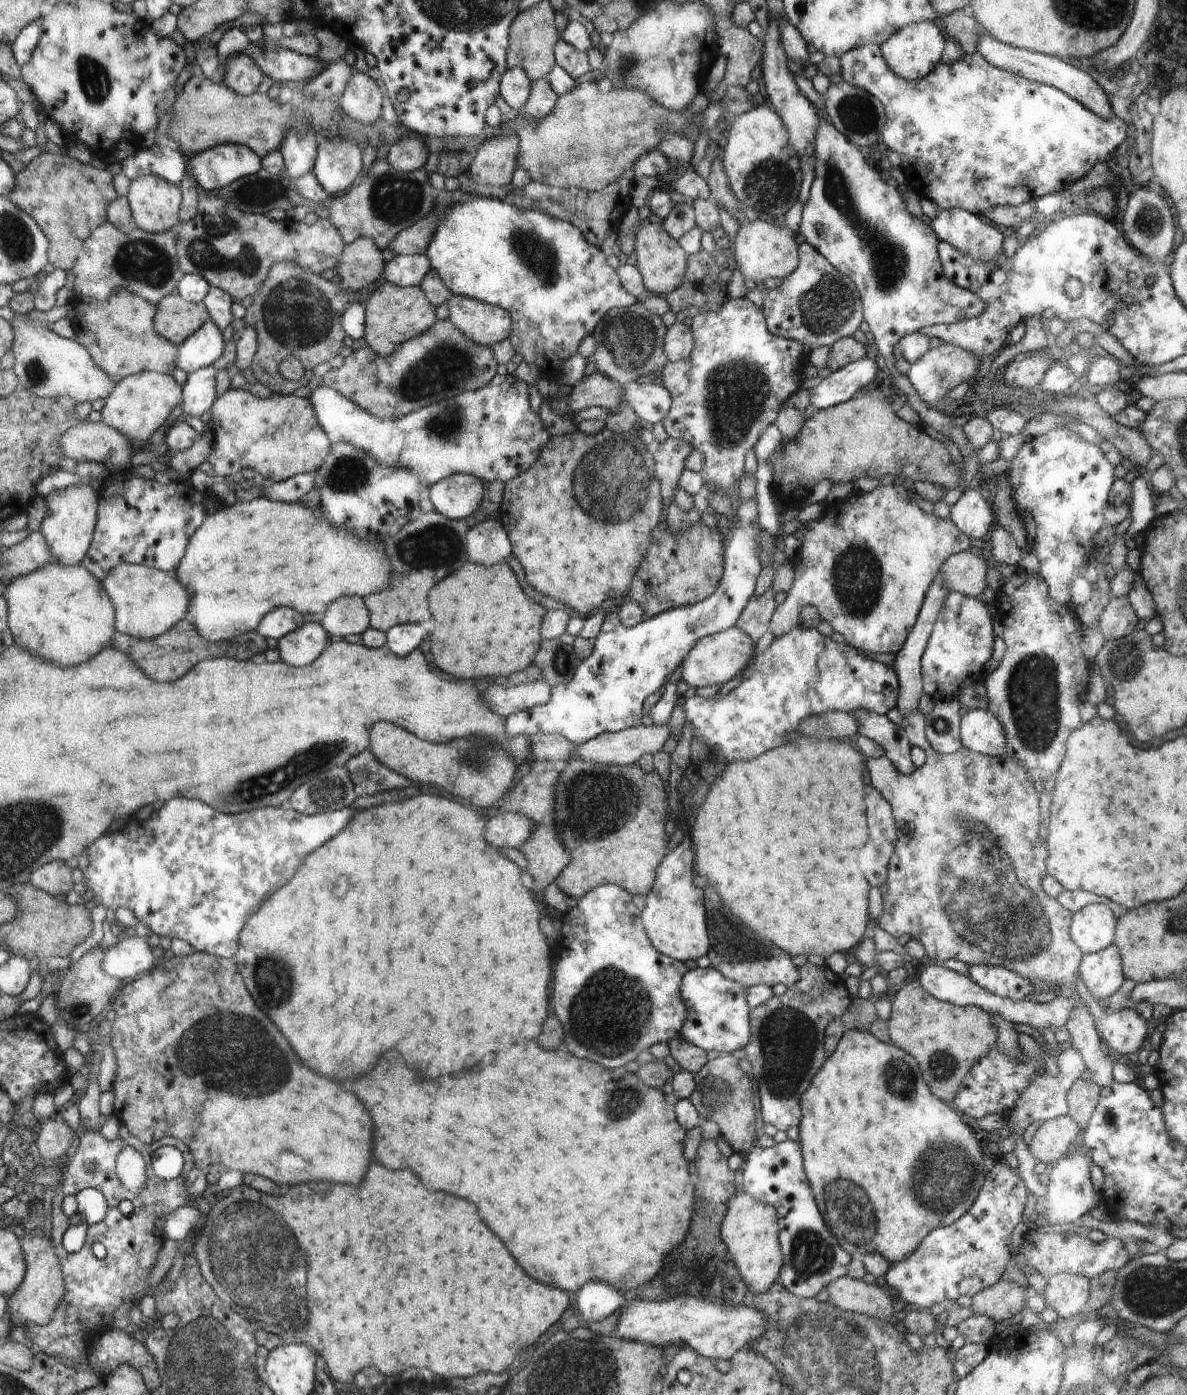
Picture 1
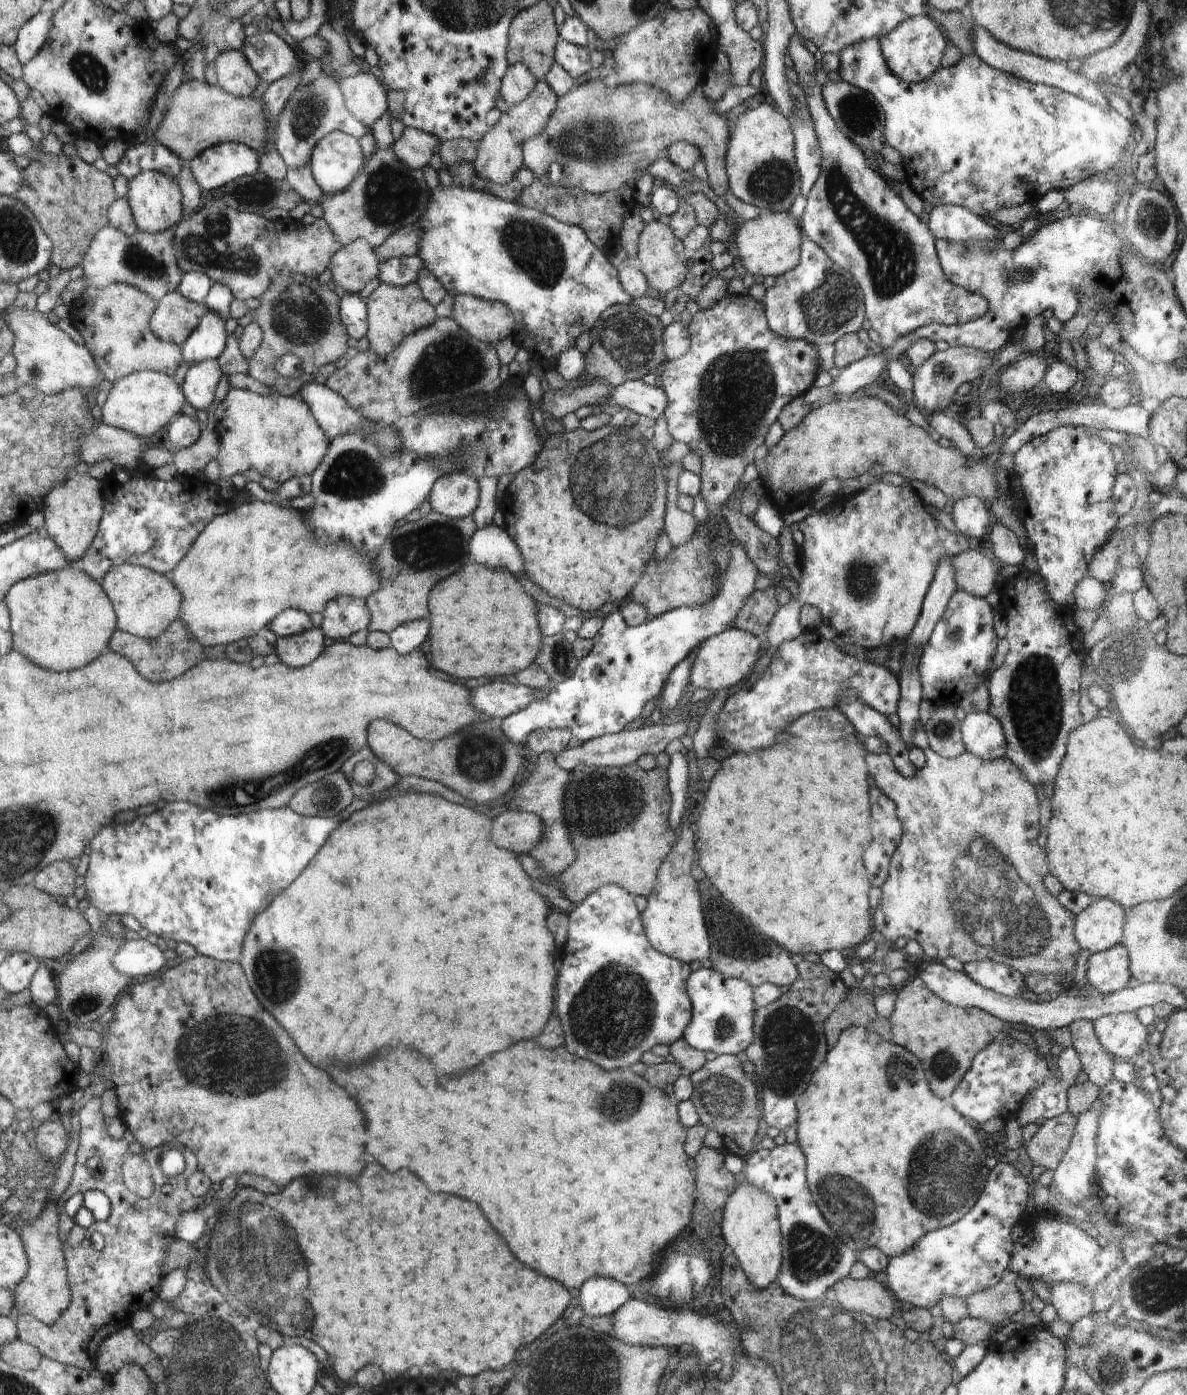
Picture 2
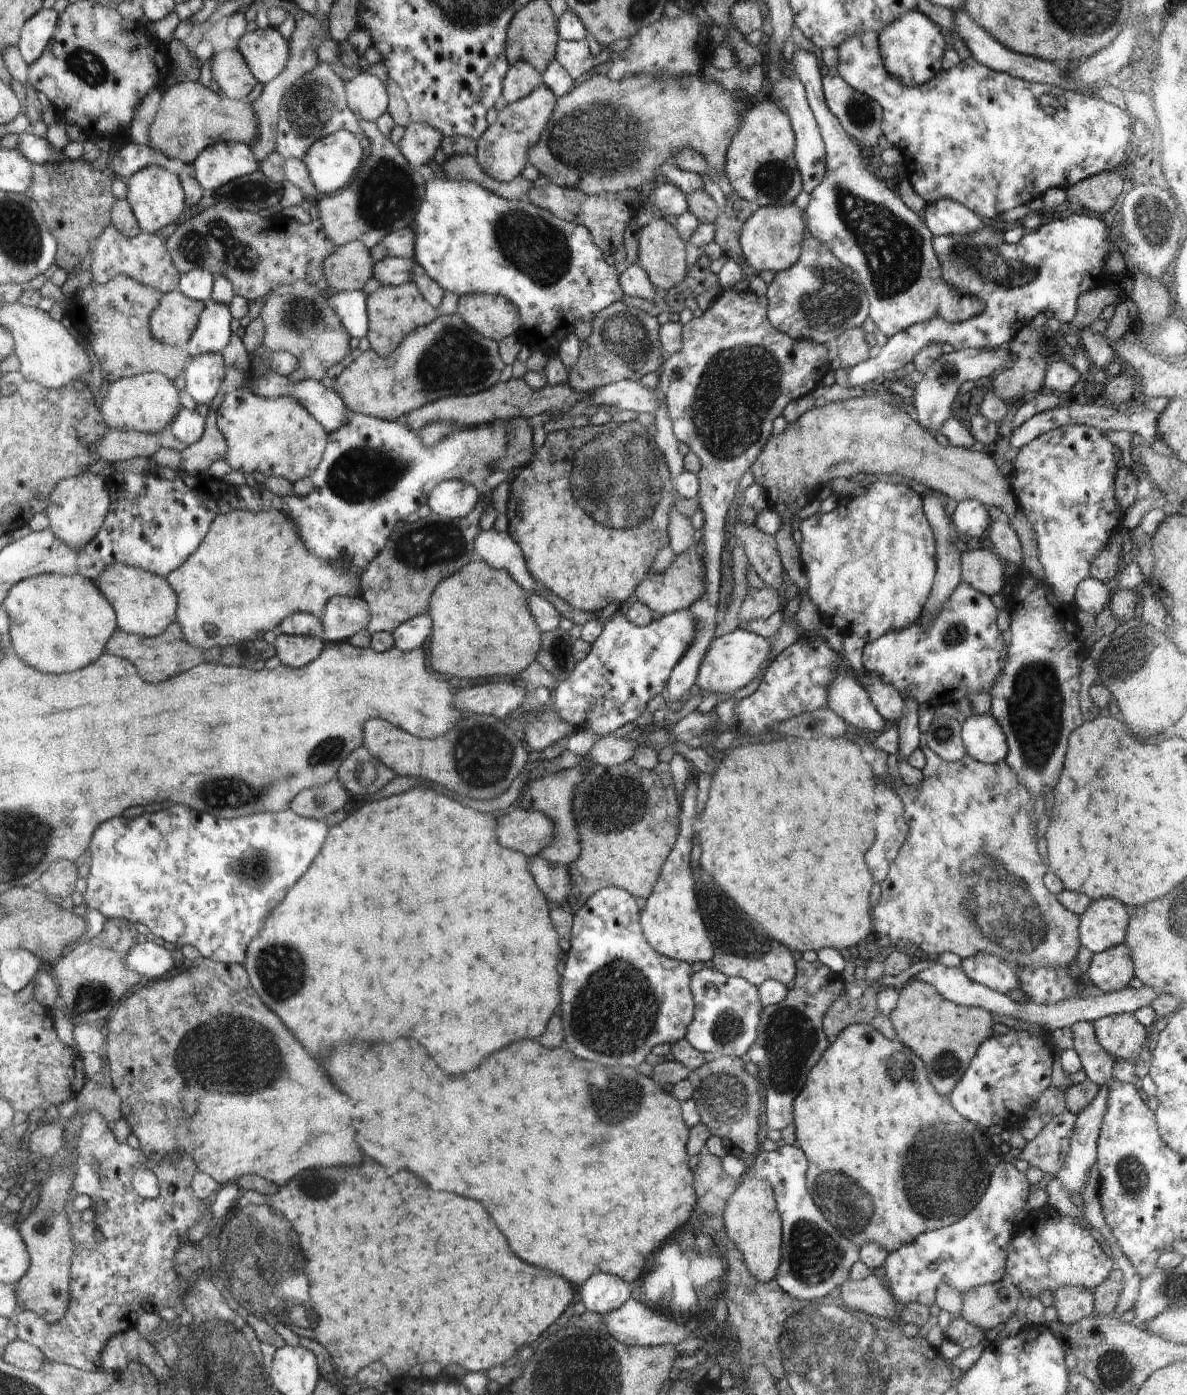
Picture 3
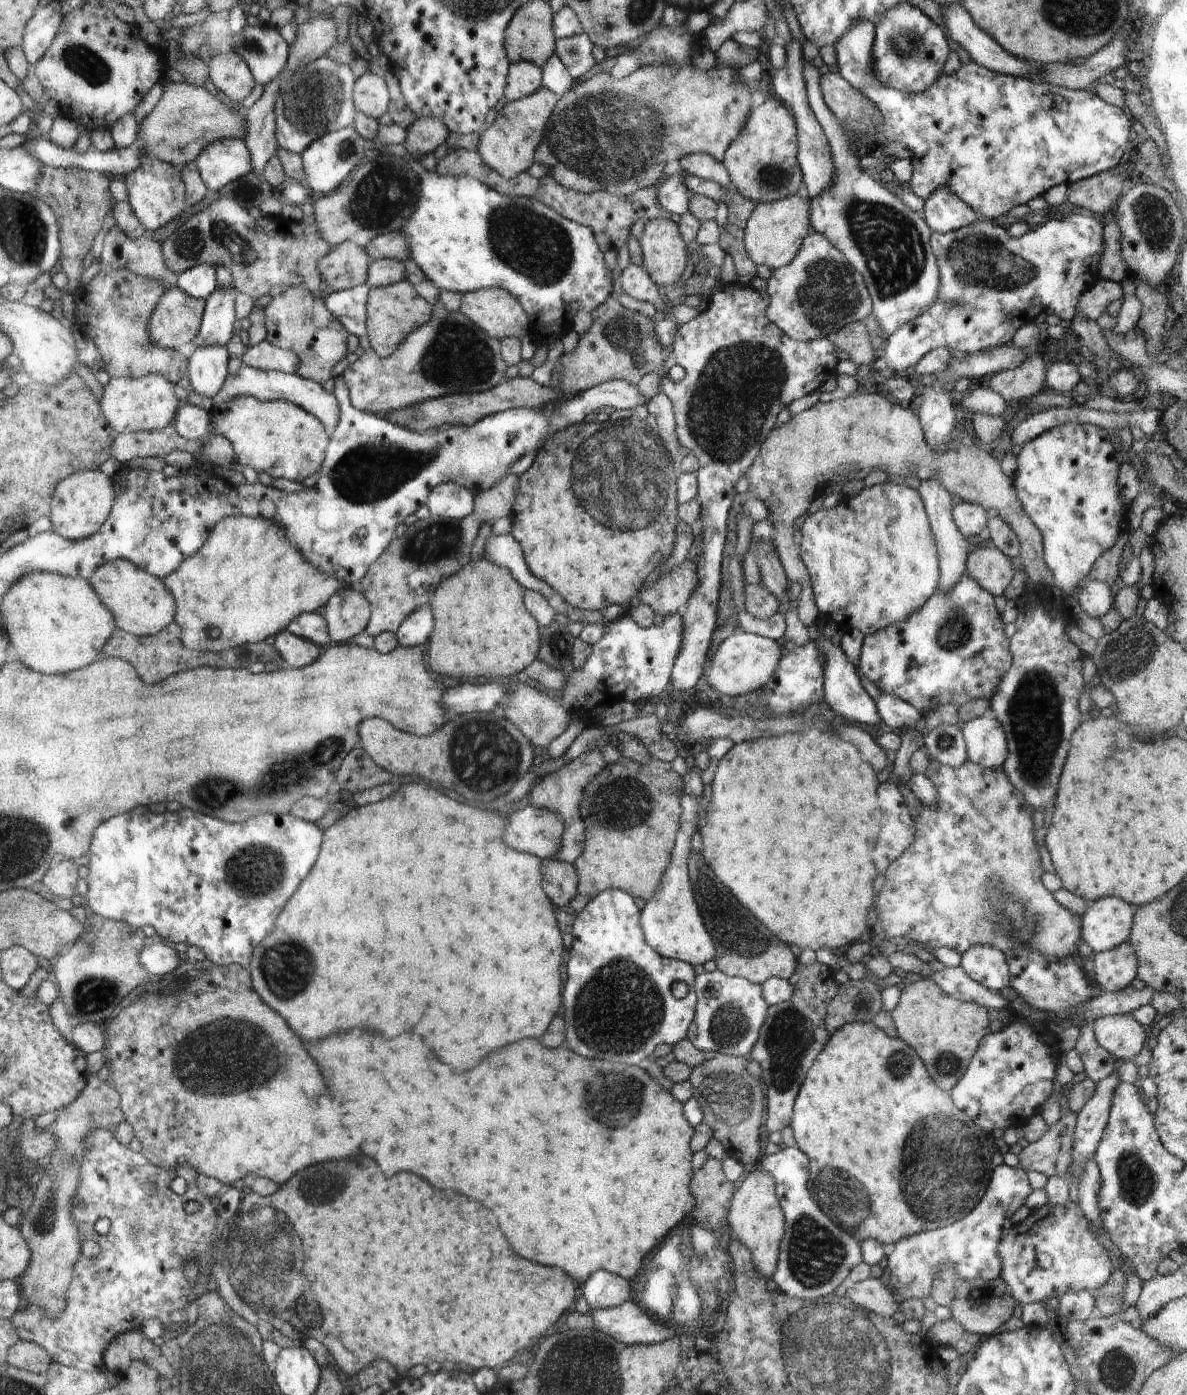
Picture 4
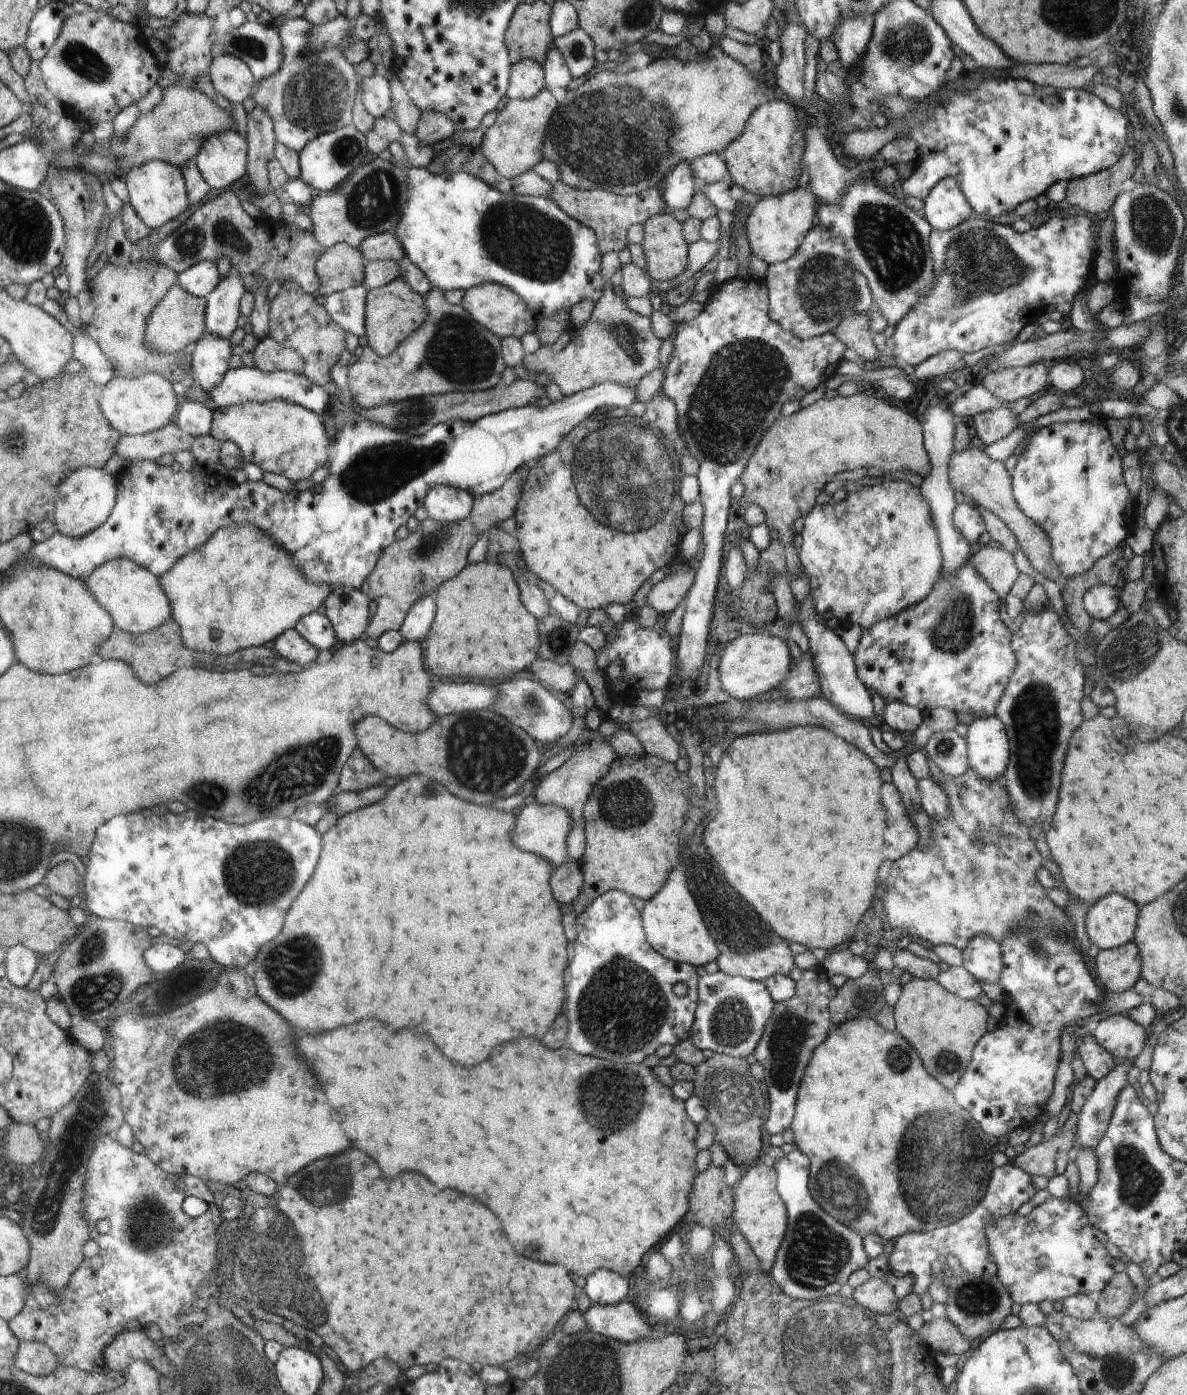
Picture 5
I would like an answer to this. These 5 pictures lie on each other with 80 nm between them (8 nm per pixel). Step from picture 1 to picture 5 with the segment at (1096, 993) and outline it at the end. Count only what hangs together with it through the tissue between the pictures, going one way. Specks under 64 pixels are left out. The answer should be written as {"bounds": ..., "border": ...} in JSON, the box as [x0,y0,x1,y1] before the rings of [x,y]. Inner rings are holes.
{"bounds":[1096,942,1141,993],"border":[[[1134,942],[1097,952],[1096,972],[1109,993],[1132,989],[1141,978],[1141,956]]]}

